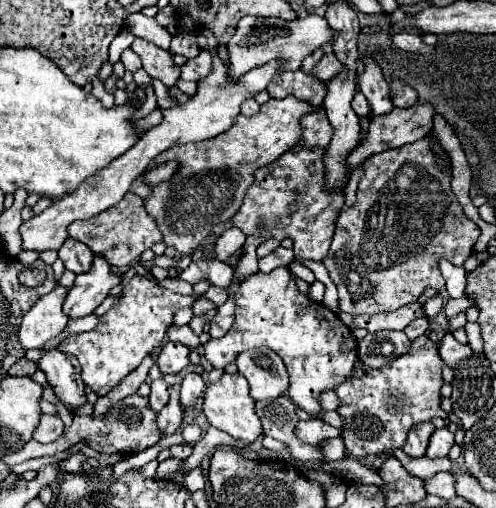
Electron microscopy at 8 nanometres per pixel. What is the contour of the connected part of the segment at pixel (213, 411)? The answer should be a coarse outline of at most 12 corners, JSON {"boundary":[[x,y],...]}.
{"boundary":[[223,374],[209,384],[203,412],[211,426],[253,444],[261,420],[247,380]]}

